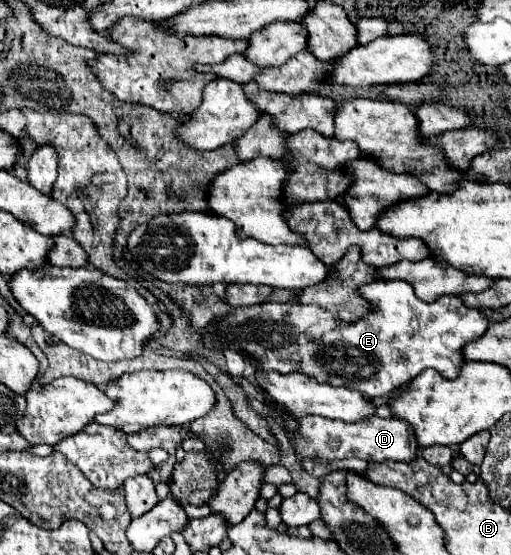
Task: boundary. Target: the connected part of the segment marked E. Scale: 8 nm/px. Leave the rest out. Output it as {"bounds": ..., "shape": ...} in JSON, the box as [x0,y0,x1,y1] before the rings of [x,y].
{"bounds":[300,281,490,397],"shape":[[[376,281],[362,285],[360,295],[378,309],[368,317],[330,331],[332,339],[300,347],[300,373],[314,377],[320,383],[344,385],[370,397],[382,397],[410,379],[422,369],[436,369],[440,375],[454,379],[462,361],[462,345],[476,341],[490,325],[482,311],[466,307],[456,295],[438,297],[434,303],[424,303],[416,297],[414,287],[406,281]]]}

